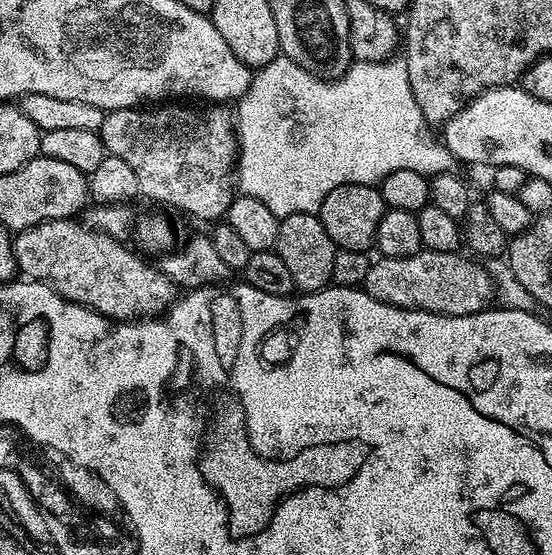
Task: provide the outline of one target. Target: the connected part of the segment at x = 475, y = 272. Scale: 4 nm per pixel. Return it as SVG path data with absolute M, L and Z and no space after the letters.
M421 250L410 258L385 256L372 263L362 287L378 302L443 316L483 312L494 300L494 281L487 267L460 252Z

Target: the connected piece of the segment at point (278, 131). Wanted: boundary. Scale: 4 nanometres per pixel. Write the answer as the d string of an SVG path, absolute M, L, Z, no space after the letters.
M281 54L265 68L255 69L247 92L235 108L234 133L238 145L235 187L240 187L243 195L266 202L266 206L281 218L303 212L319 213L326 194L330 194L334 186L376 186L386 174L394 174L394 170L414 170L431 178L454 168L454 157L443 139L436 137L435 140L432 130L426 127L422 110L418 102L414 102L410 90L404 60L400 58L356 62L340 76L321 78Z

